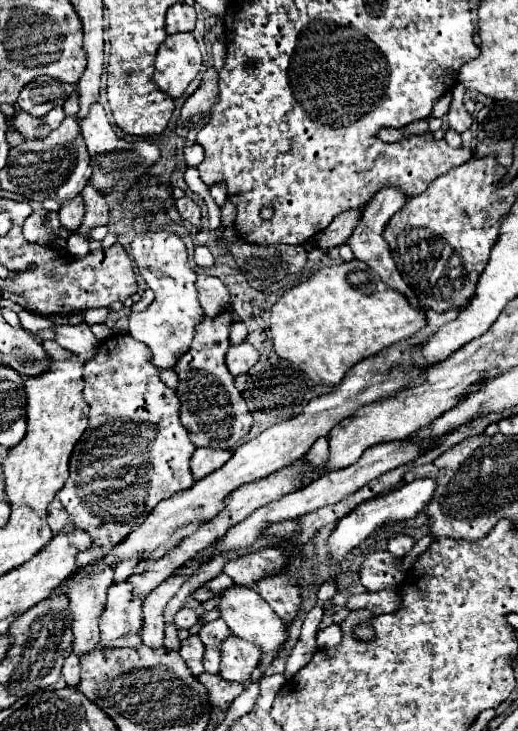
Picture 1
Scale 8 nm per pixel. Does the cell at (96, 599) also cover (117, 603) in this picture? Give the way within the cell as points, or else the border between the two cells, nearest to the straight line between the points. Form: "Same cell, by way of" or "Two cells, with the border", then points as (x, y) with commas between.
Two cells, with the border (98, 646), (99, 618), (107, 603), (108, 589), (115, 583)

